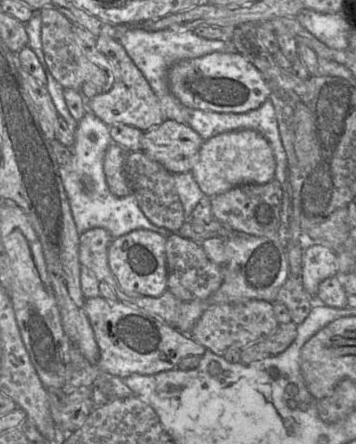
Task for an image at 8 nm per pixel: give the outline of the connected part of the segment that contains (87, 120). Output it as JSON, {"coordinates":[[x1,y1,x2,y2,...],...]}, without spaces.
{"coordinates":[[88,110,78,122,75,131,73,156,60,168,60,176,78,232,81,234,92,228,104,228,113,238,117,238,131,231,144,229,159,233,166,239,178,233,152,224,139,208,133,193,124,197,111,193,104,173,104,156,112,143,115,142,110,135,109,125]]}

